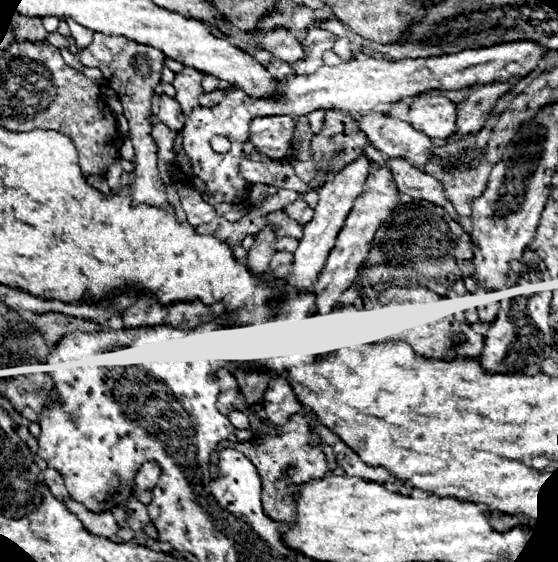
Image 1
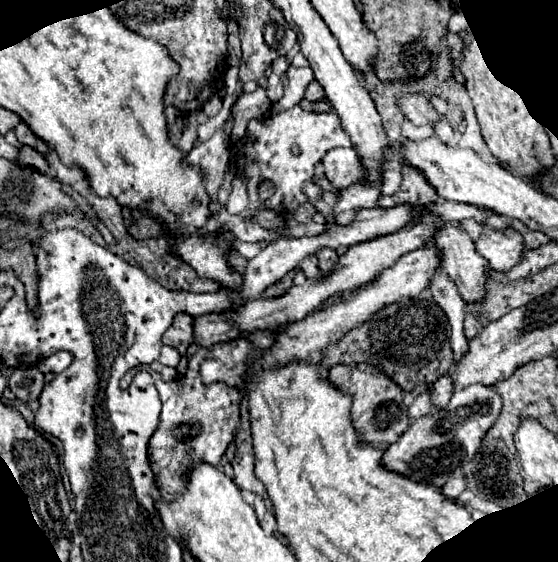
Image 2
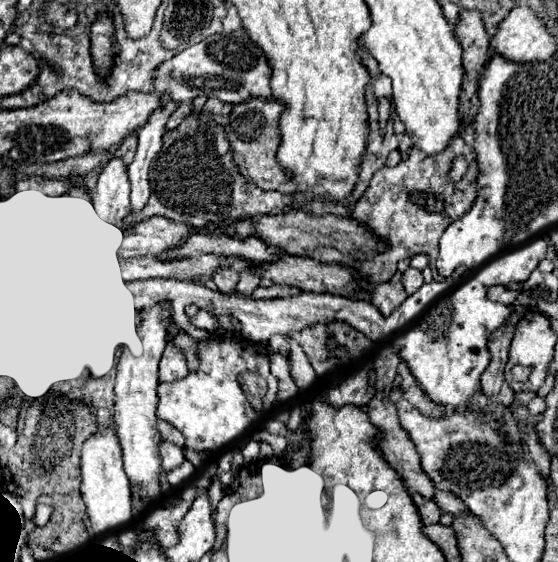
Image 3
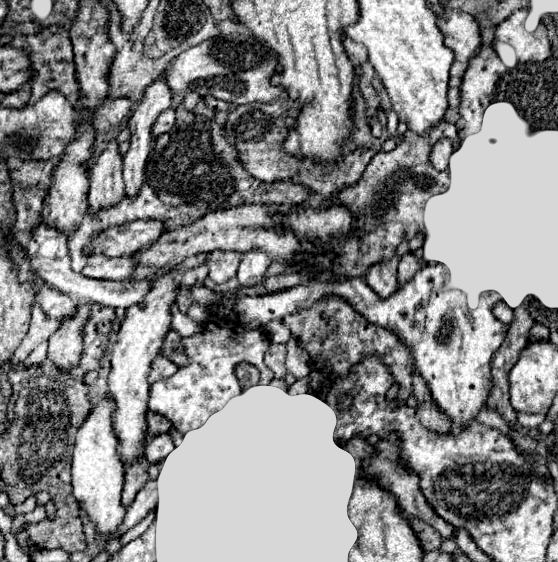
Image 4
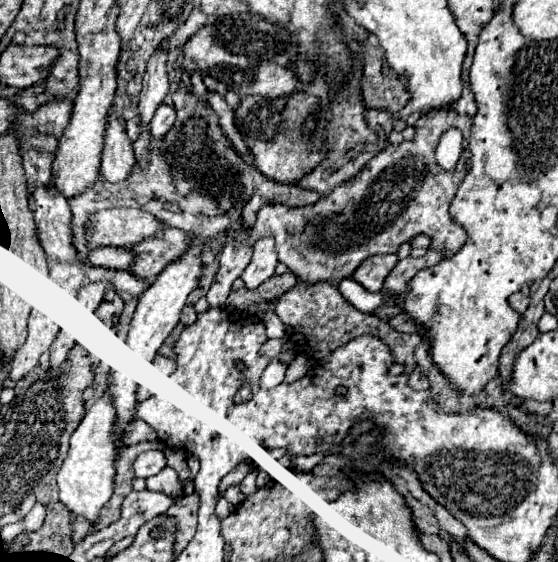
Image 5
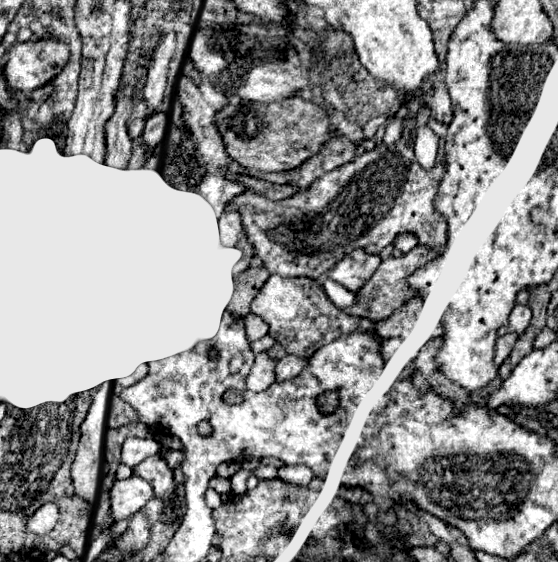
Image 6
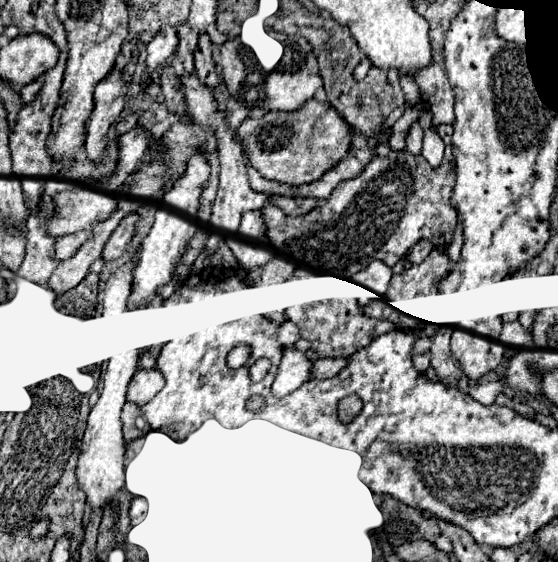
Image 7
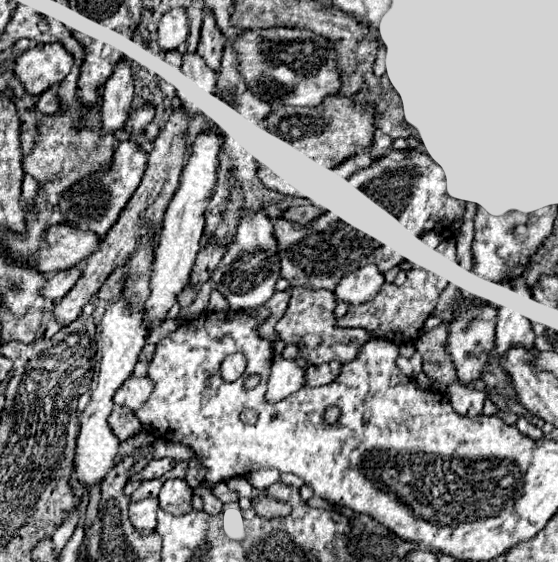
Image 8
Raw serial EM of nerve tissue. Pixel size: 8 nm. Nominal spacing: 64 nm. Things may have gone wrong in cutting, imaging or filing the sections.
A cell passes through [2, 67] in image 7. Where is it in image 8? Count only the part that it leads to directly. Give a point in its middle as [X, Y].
[40, 68]

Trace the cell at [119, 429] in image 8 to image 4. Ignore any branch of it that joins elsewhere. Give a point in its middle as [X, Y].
[156, 424]

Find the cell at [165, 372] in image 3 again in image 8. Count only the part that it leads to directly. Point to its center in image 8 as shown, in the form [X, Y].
[133, 394]

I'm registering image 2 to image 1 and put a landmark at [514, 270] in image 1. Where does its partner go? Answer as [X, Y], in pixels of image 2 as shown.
[476, 393]

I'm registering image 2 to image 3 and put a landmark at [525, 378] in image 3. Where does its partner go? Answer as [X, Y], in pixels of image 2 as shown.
[2, 292]

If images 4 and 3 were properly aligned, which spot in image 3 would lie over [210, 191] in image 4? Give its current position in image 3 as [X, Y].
[212, 196]

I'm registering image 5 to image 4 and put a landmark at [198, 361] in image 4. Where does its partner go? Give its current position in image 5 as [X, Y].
[198, 355]

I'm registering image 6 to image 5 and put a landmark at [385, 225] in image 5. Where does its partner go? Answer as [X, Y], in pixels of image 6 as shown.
[367, 223]

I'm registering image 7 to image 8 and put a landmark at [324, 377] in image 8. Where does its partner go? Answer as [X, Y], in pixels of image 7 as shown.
[341, 369]

